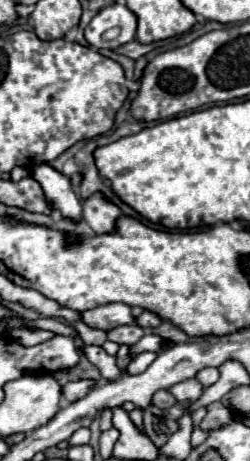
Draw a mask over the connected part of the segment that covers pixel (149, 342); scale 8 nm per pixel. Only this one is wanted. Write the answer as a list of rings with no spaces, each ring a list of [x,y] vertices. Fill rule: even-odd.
[[[144,335],[136,345],[130,347],[130,357],[136,359],[140,353],[146,351],[160,353],[162,351],[162,343],[164,343],[164,339],[158,337],[158,335]]]

